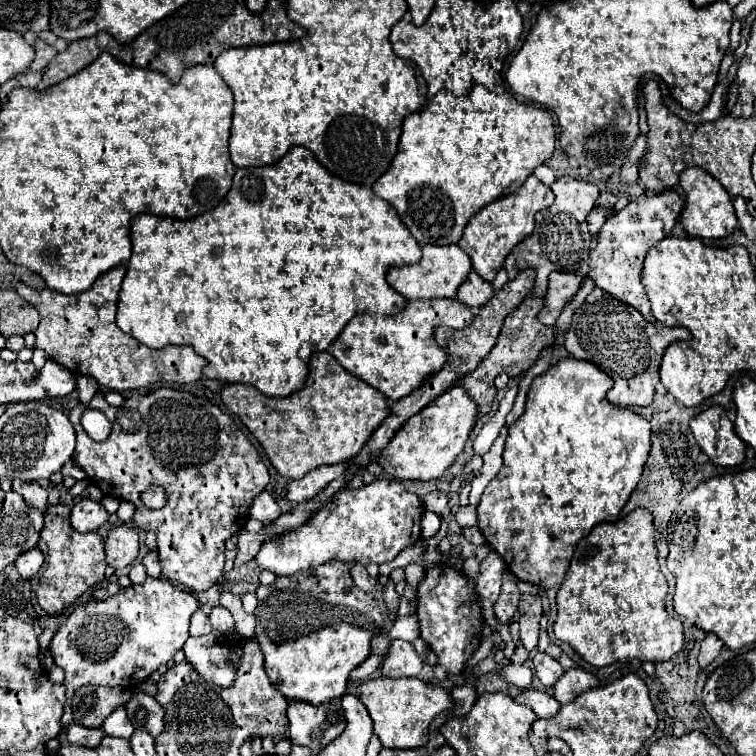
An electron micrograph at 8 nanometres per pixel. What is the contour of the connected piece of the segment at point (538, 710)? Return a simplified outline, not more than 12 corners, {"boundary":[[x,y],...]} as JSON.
{"boundary":[[520,692],[514,700],[530,706],[538,718],[552,718],[560,702],[552,694]]}

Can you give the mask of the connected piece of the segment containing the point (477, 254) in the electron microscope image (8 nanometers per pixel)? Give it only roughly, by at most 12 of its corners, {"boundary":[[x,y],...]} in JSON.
{"boundary":[[534,174],[484,206],[458,246],[488,282],[554,194]]}

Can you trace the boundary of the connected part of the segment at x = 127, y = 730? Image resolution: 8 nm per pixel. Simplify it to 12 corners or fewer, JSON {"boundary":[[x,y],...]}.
{"boundary":[[124,706],[104,720],[106,736],[132,738],[134,726]]}

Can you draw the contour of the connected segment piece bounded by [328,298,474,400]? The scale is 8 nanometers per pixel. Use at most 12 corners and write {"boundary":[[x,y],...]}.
{"boundary":[[456,298],[358,314],[328,350],[400,400],[446,362],[434,328],[464,328]]}

